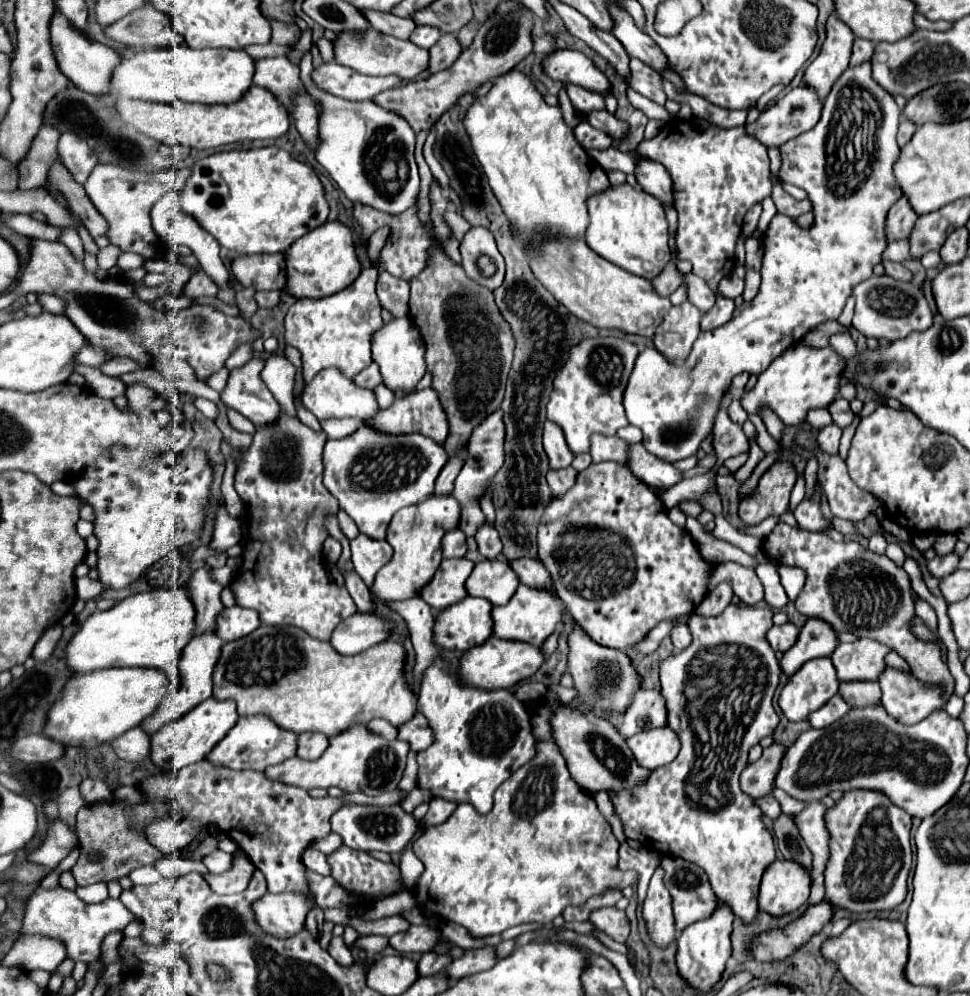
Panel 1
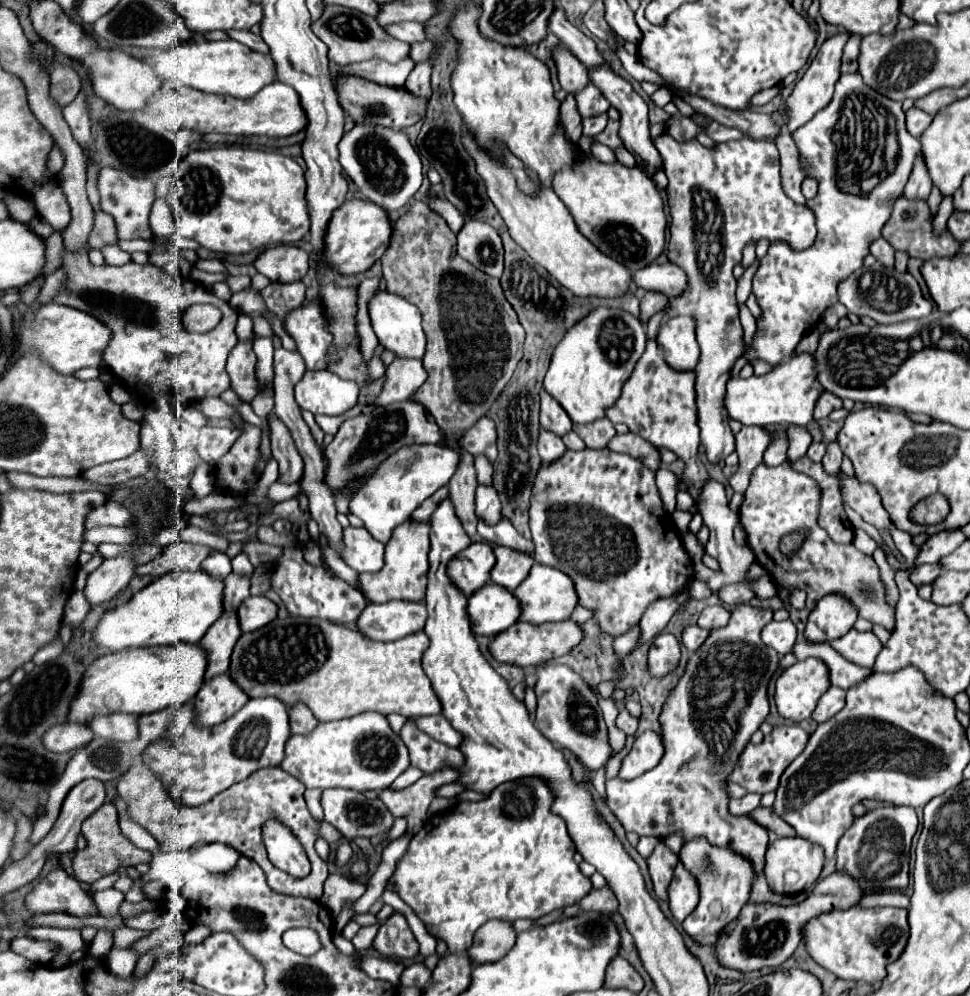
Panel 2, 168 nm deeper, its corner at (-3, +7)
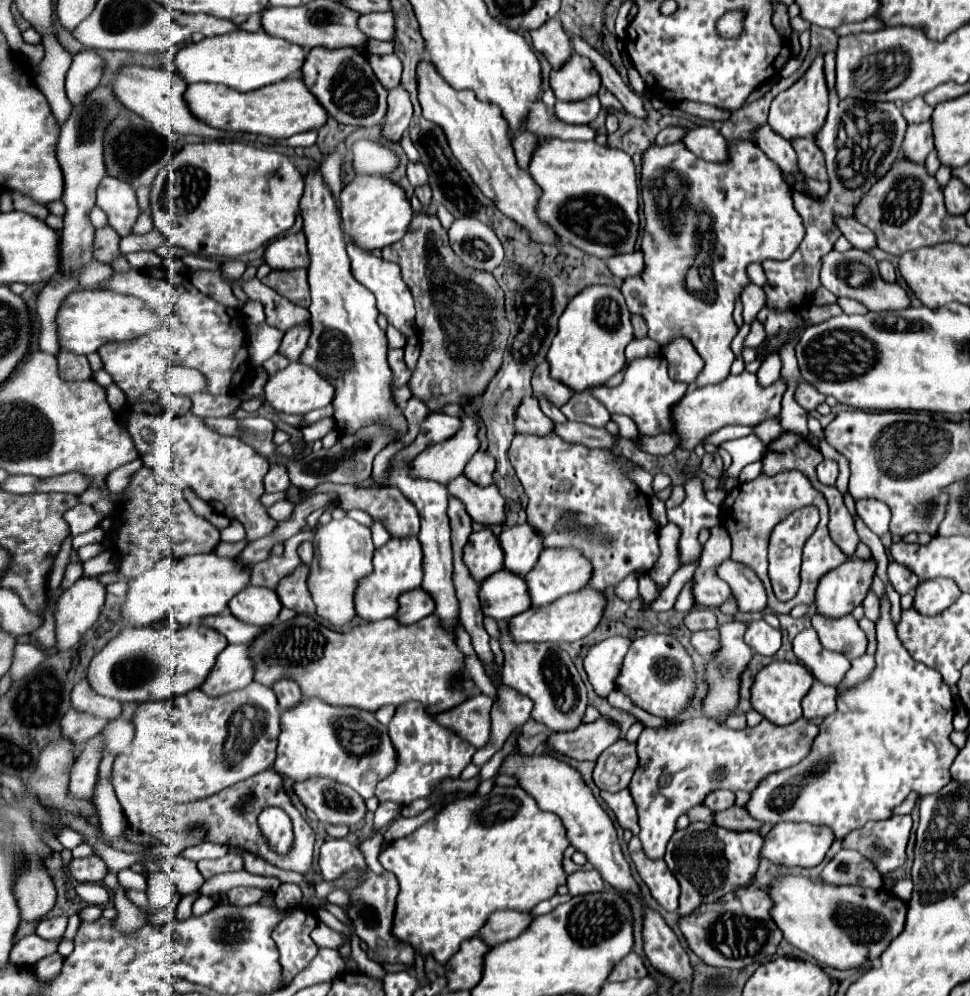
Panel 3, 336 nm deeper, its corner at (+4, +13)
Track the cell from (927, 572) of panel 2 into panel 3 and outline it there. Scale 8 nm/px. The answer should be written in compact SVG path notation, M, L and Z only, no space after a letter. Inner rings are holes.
M890 562L890 564L888 564L888 580L890 580L892 588L894 588L900 596L912 592L912 590L918 586L918 582L920 582L906 566L900 566L900 564L896 564L896 562Z

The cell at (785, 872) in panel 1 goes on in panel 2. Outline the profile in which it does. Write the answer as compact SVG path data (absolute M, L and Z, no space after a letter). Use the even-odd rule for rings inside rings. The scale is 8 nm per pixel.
M779 838L767 850L767 864L765 864L765 878L769 888L781 896L793 896L809 886L821 874L825 864L823 850L815 844L807 844L803 838ZM787 872L797 872L797 882L789 884L785 880Z

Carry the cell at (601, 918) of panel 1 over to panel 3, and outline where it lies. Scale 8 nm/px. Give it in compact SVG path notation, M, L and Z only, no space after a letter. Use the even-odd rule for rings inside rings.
M578 870L568 876L568 890L570 896L588 894L588 892L600 892L604 890L604 882L596 870Z

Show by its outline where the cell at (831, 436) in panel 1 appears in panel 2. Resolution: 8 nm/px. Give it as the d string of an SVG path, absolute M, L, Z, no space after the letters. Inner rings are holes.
M837 440L829 442L827 444L827 454L823 458L823 468L829 472L829 474L837 474L839 472L839 466L841 466L841 458L843 458L843 452L841 452L841 446Z

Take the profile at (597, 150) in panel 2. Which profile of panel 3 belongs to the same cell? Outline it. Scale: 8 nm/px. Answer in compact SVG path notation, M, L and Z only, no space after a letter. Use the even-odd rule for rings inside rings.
M538 98L528 108L526 130L536 136L556 136L564 140L594 140L596 130L590 124L566 124Z

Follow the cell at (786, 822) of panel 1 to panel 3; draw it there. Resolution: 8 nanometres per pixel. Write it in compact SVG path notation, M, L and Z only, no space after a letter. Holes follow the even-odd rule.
M732 806L728 810L716 812L714 822L716 822L716 826L724 826L724 828L732 828L732 830L760 830L762 828L762 822L756 822L748 814L748 810L744 810L742 806Z

